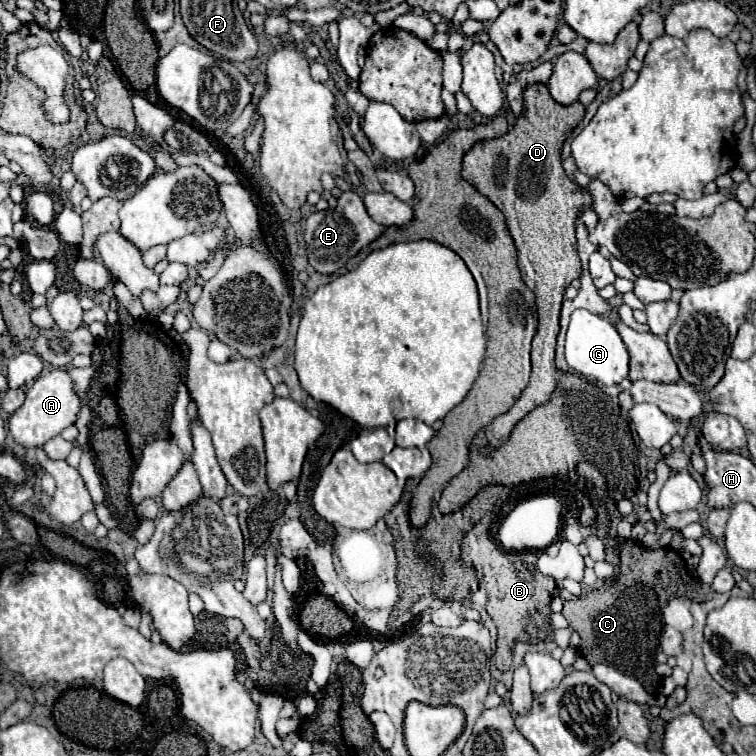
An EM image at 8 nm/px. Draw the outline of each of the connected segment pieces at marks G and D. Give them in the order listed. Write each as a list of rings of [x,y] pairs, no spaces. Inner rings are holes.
[[[575,310],[571,314],[565,338],[565,360],[577,374],[587,378],[589,382],[599,382],[605,386],[619,384],[629,372],[629,354],[615,326],[587,310]]]
[[[545,84],[527,86],[523,92],[524,111],[527,114],[521,114],[517,124],[505,136],[475,144],[463,158],[463,178],[475,190],[487,196],[505,216],[517,248],[521,278],[535,294],[538,314],[538,328],[531,344],[529,384],[511,410],[497,416],[485,428],[491,446],[505,444],[513,426],[535,406],[545,404],[557,386],[555,350],[560,330],[561,300],[565,288],[581,274],[575,222],[579,214],[583,214],[593,203],[590,193],[571,182],[561,166],[561,148],[567,132],[571,132],[583,120],[585,108],[581,102],[563,106],[551,100],[547,92],[549,90]],[[537,272],[539,280],[535,280]]]

